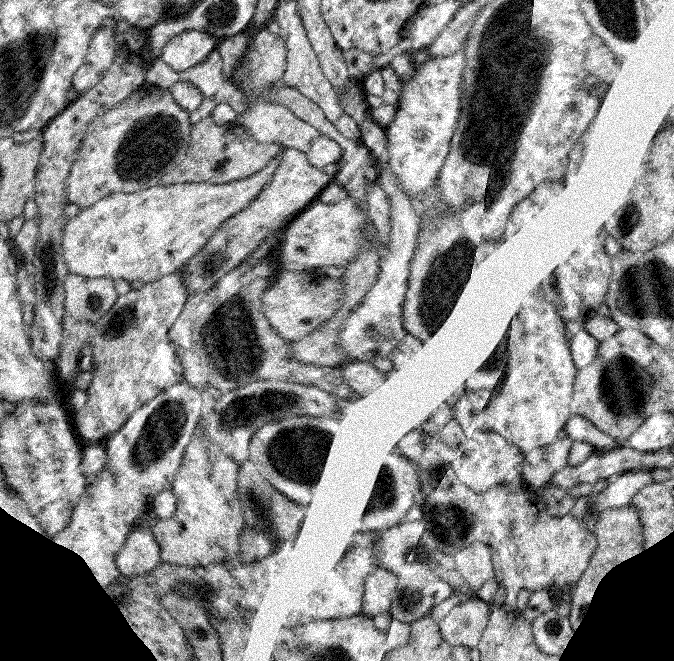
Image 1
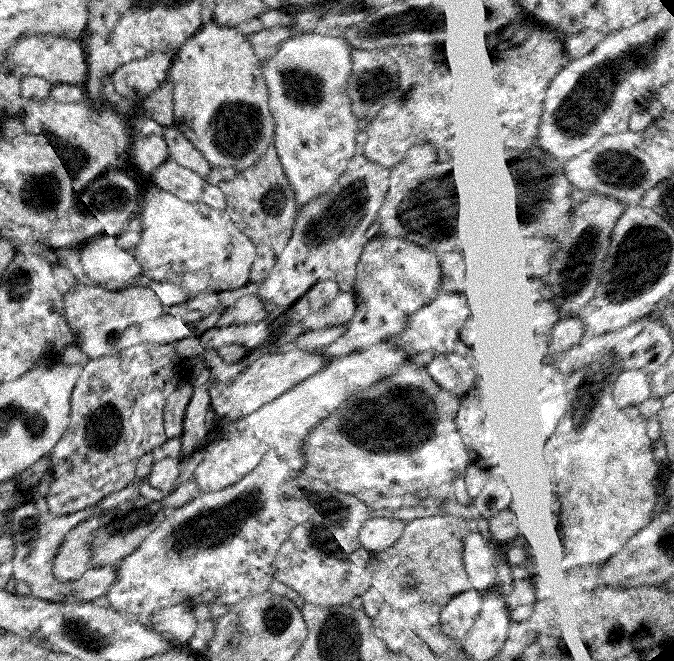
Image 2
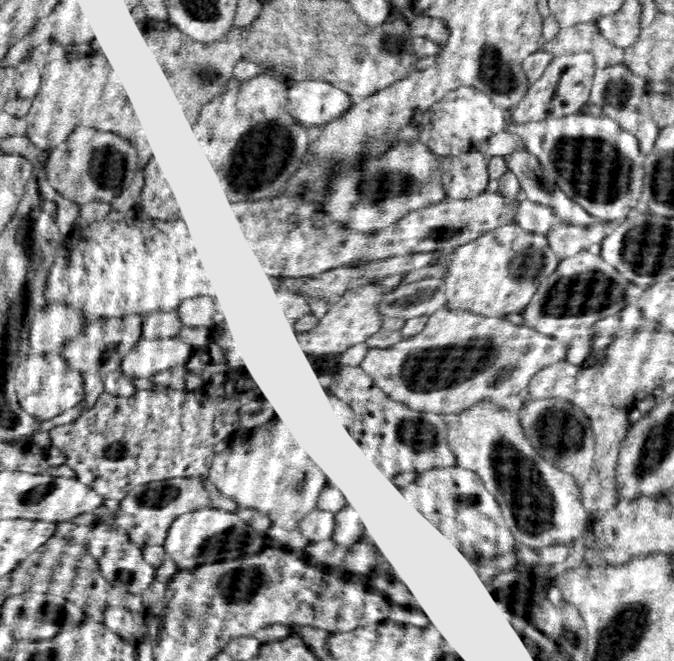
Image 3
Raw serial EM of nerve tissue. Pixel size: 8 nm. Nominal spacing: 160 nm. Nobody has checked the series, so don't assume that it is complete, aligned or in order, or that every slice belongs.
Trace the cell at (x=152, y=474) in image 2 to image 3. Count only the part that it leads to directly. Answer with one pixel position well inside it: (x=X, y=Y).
(x=144, y=359)

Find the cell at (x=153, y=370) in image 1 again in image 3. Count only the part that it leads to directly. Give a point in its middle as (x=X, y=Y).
(x=636, y=362)

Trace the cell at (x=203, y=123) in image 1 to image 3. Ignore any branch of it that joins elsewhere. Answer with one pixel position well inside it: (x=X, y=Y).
(x=385, y=435)

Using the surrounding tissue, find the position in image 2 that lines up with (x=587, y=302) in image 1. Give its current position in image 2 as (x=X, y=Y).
(x=348, y=574)

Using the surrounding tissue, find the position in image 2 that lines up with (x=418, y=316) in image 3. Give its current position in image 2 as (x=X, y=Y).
(x=332, y=293)

